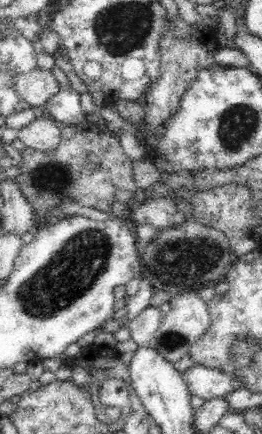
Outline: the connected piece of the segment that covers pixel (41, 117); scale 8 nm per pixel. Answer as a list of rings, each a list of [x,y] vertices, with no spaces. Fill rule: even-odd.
[[[39,112],[30,124],[17,130],[18,139],[36,151],[54,151],[61,142],[61,129],[57,120]]]

